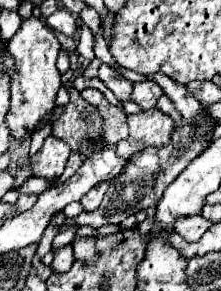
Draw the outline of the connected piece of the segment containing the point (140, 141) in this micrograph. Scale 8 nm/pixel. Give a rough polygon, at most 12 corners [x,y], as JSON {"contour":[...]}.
{"contour":[[160,109],[128,115],[130,137],[116,145],[118,155],[166,145],[174,129]]}

